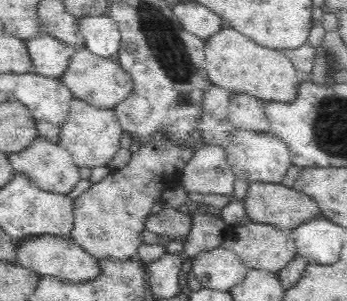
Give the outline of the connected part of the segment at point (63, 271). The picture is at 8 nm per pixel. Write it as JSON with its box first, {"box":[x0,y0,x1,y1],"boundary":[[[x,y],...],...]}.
{"box":[16,235,101,283],"boundary":[[[53,235],[33,236],[18,242],[16,251],[16,264],[27,267],[42,276],[57,276],[57,278],[63,278],[65,282],[83,283],[89,282],[101,274],[98,258],[91,256],[68,238]]]}

